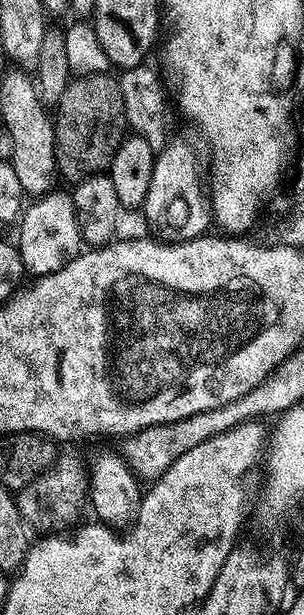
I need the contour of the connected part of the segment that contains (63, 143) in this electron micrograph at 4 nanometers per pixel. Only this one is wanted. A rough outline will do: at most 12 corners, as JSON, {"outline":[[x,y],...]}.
{"outline":[[72,79],[53,112],[58,175],[106,173],[129,132],[118,79]]}

